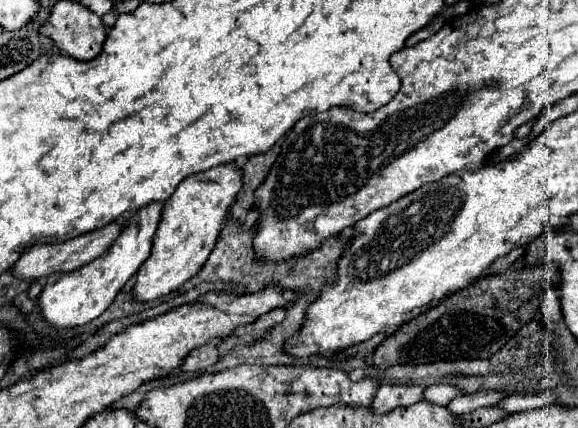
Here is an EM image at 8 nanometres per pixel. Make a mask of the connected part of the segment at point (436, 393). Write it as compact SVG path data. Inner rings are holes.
M428 385L424 389L424 401L430 401L440 407L446 407L456 395L462 395L462 391L452 385Z

